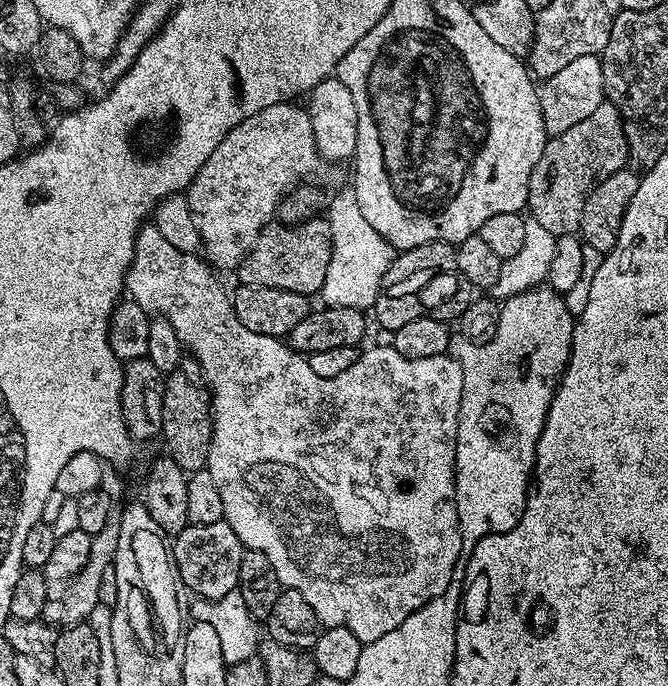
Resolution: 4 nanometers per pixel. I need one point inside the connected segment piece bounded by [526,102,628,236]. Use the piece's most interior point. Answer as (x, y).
(572, 163)

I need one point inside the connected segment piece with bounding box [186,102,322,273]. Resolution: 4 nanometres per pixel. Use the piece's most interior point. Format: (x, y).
(239, 188)

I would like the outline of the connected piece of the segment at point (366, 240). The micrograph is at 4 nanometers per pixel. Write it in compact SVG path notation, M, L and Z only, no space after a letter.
M355 187L344 188L336 197L329 199L326 204L326 219L330 226L332 235L332 253L330 254L330 266L326 266L326 278L322 282L318 293L319 299L324 299L323 303L327 307L350 307L368 310L373 307L378 298L378 290L382 286L382 278L386 270L392 265L394 259L394 249L366 222L366 217L362 215L362 206L358 206L358 194Z

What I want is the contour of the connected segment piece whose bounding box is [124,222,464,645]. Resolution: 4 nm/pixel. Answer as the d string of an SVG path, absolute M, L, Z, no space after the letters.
M148 222L136 235L134 258L128 273L124 275L124 287L130 299L138 302L142 310L174 326L178 342L190 356L192 352L193 358L204 371L203 383L210 393L212 410L212 437L208 443L206 471L218 486L224 519L233 527L243 547L266 554L270 566L274 566L274 574L278 574L281 586L298 590L298 594L302 594L302 598L314 606L314 614L318 614L324 628L350 630L350 634L360 639L361 645L374 642L382 638L382 634L390 634L390 630L406 622L414 610L438 598L438 594L442 594L457 575L462 560L462 530L458 526L456 513L456 431L458 410L464 402L464 375L448 354L434 358L406 358L398 354L394 347L372 346L368 348L369 352L361 351L354 366L338 374L338 378L318 378L318 374L310 370L307 359L299 351L293 351L281 337L254 334L246 330L242 322L238 322L232 309L232 297L227 291L224 293L219 278L197 253L178 250L162 235L162 230L156 228L155 223Z

